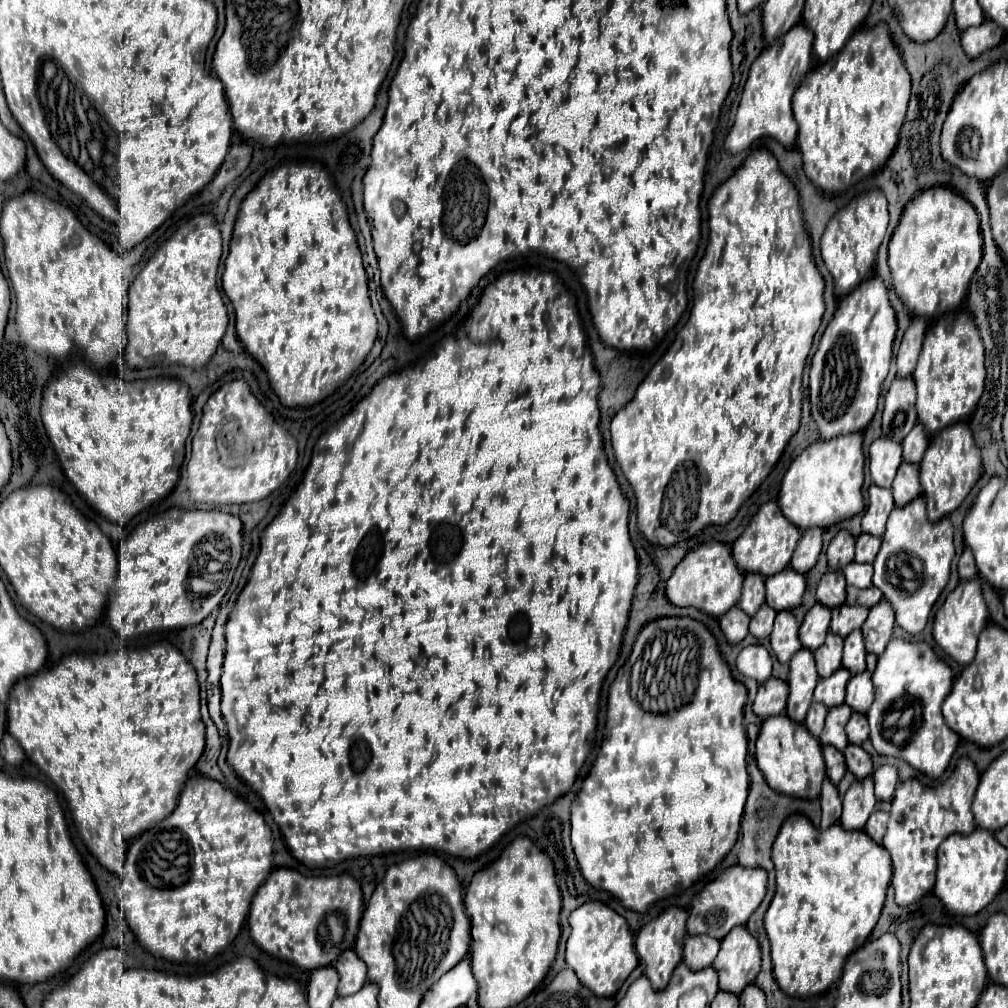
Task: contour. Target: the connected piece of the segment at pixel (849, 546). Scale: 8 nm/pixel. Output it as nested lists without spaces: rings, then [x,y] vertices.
[[[841,530],[829,544],[827,548],[827,562],[831,570],[843,570],[845,564],[853,562],[853,550],[855,550],[855,538],[847,532]]]

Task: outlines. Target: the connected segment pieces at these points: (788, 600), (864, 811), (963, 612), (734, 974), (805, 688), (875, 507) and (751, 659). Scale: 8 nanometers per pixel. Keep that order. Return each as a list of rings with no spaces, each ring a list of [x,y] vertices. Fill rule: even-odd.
[[[785,568],[775,576],[769,576],[765,580],[767,586],[767,604],[781,612],[781,610],[793,610],[801,604],[803,592],[805,592],[805,576],[795,572],[793,568]]]
[[[865,778],[861,782],[853,782],[843,798],[843,816],[841,826],[845,830],[863,830],[871,812],[875,810],[875,794],[873,794],[873,780]]]
[[[979,578],[965,580],[959,582],[959,586],[945,598],[943,606],[937,610],[933,622],[933,638],[945,654],[949,654],[961,666],[965,666],[977,654],[977,636],[981,634],[985,624],[987,624],[987,606],[981,594],[981,580]]]
[[[745,926],[733,928],[713,962],[719,974],[719,988],[739,996],[745,986],[753,984],[761,972],[761,946]]]
[[[801,648],[789,660],[789,680],[787,680],[789,700],[787,700],[785,714],[791,720],[797,720],[797,722],[805,720],[813,700],[813,688],[817,686],[817,680],[819,680],[819,674],[815,668],[813,652],[807,648]]]
[[[871,484],[871,488],[869,488],[869,504],[867,504],[865,514],[863,514],[861,532],[863,534],[873,534],[873,536],[883,536],[889,512],[893,508],[895,508],[895,504],[893,504],[891,490]]]
[[[747,646],[737,656],[737,670],[757,684],[763,684],[771,678],[771,654],[765,646]]]

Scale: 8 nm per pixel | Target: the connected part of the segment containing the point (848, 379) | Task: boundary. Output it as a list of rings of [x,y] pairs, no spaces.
[[[879,276],[865,280],[849,292],[849,296],[841,298],[835,316],[823,332],[819,348],[811,358],[809,372],[811,416],[819,428],[821,440],[831,440],[837,434],[863,432],[873,420],[881,386],[889,372],[895,332],[895,312]]]

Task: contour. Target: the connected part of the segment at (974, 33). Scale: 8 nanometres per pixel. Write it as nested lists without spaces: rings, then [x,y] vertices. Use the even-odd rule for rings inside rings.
[[[985,20],[981,26],[967,28],[961,34],[961,46],[969,58],[979,58],[983,52],[995,48],[1003,38],[1003,30],[993,24],[993,20]]]

